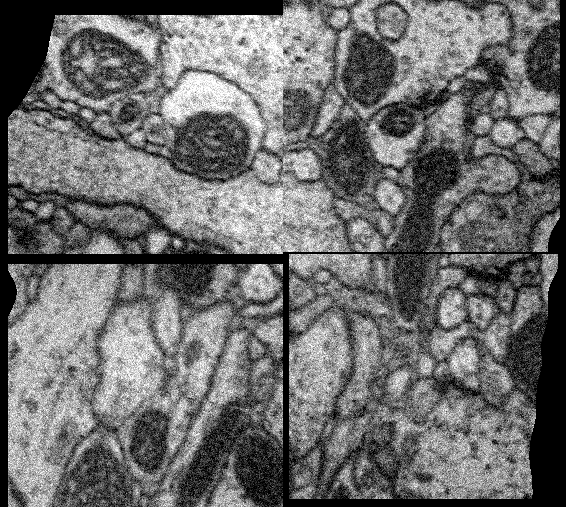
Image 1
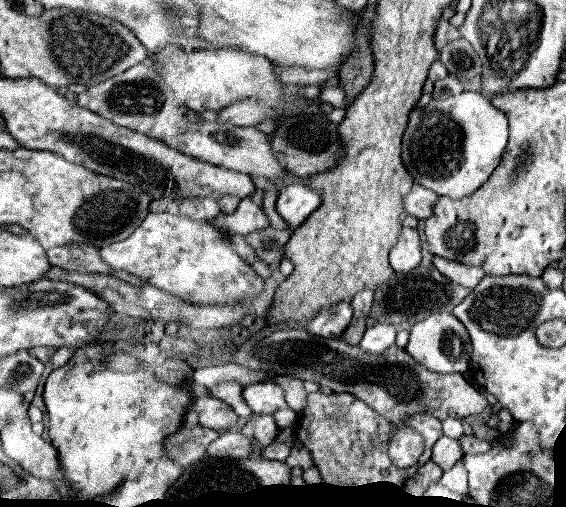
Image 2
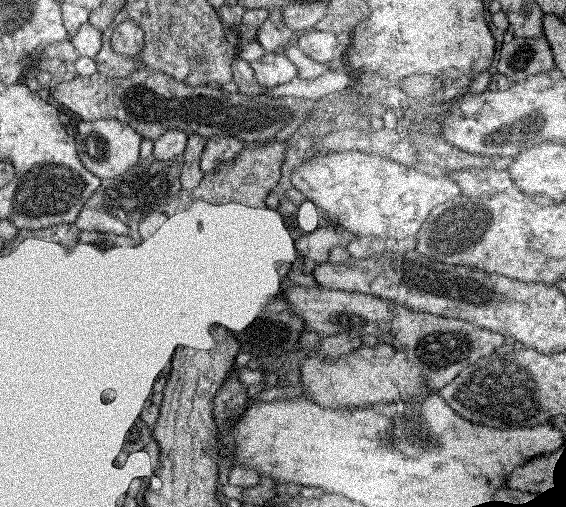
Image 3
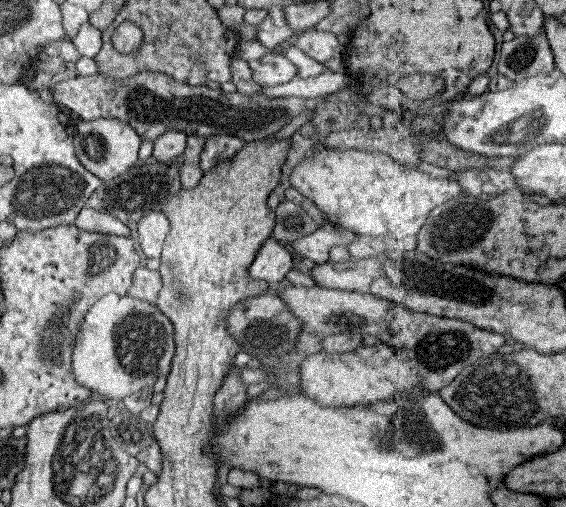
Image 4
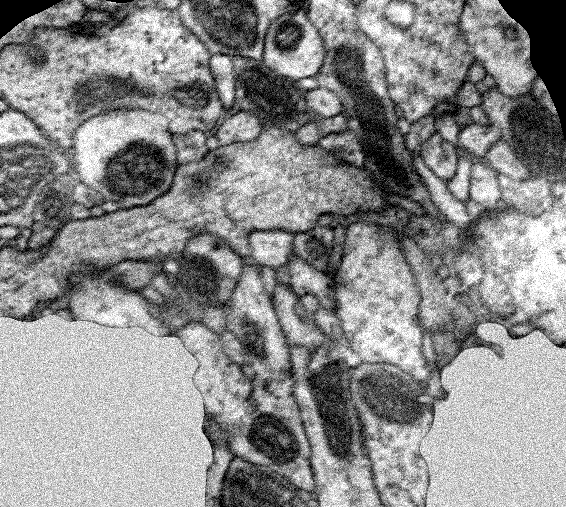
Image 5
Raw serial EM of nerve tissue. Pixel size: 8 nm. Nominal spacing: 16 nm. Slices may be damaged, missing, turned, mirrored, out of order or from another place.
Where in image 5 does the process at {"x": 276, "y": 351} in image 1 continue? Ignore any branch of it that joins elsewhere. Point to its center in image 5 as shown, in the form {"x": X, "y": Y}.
{"x": 304, "y": 279}

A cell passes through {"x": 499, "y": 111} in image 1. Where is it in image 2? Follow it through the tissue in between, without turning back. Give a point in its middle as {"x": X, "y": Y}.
{"x": 473, "y": 446}

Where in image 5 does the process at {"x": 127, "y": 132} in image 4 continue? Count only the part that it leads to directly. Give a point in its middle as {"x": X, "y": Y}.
{"x": 294, "y": 47}

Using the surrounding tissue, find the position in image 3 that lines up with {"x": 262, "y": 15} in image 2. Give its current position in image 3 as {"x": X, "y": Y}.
{"x": 331, "y": 447}

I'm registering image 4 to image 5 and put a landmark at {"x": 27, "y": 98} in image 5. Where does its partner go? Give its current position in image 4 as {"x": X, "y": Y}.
{"x": 25, "y": 405}

